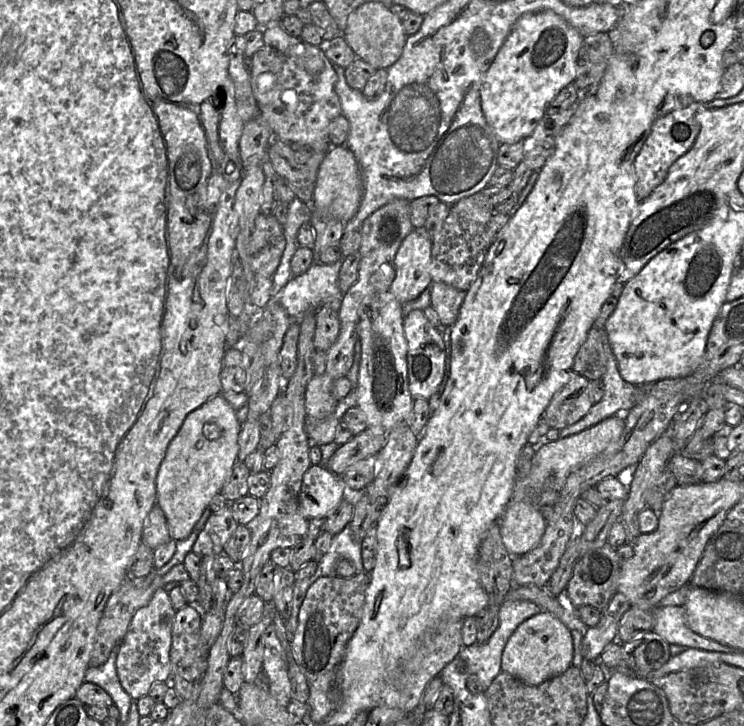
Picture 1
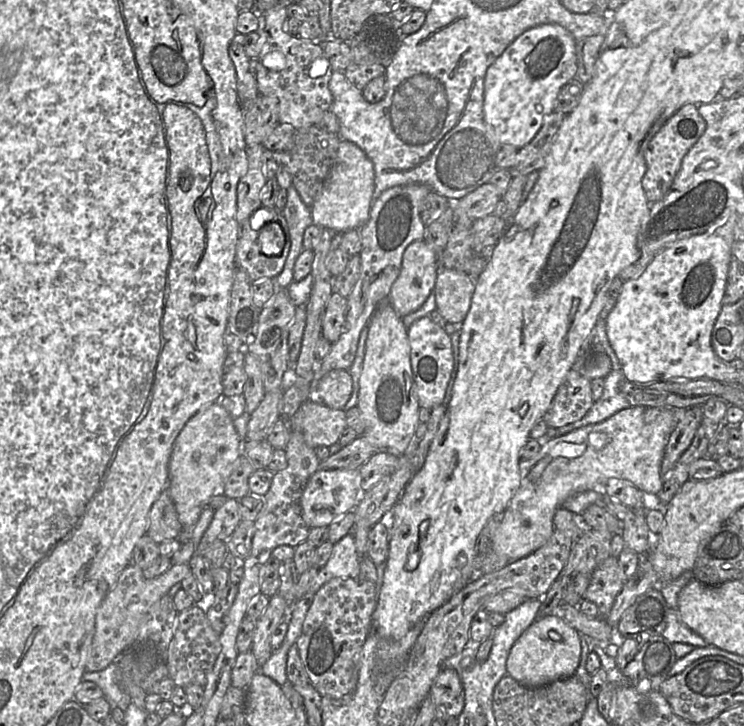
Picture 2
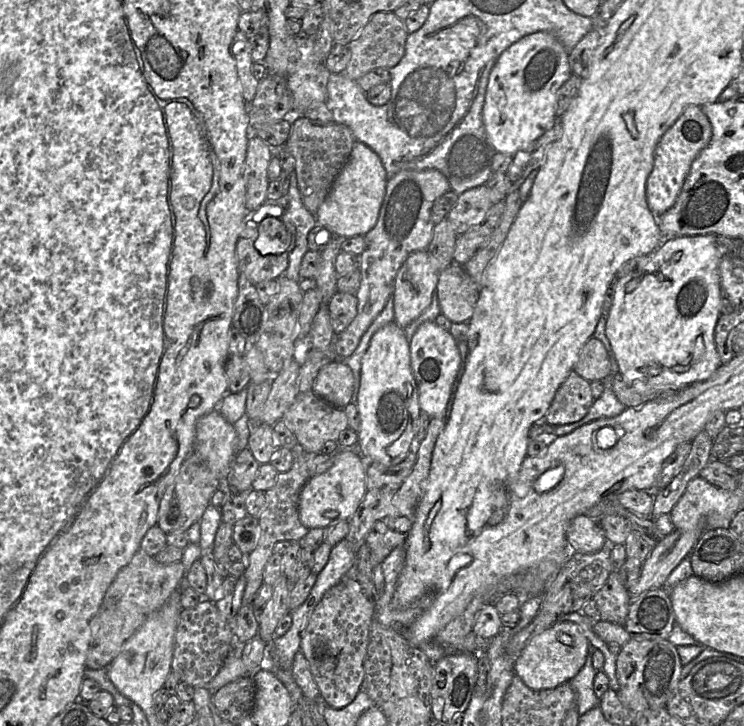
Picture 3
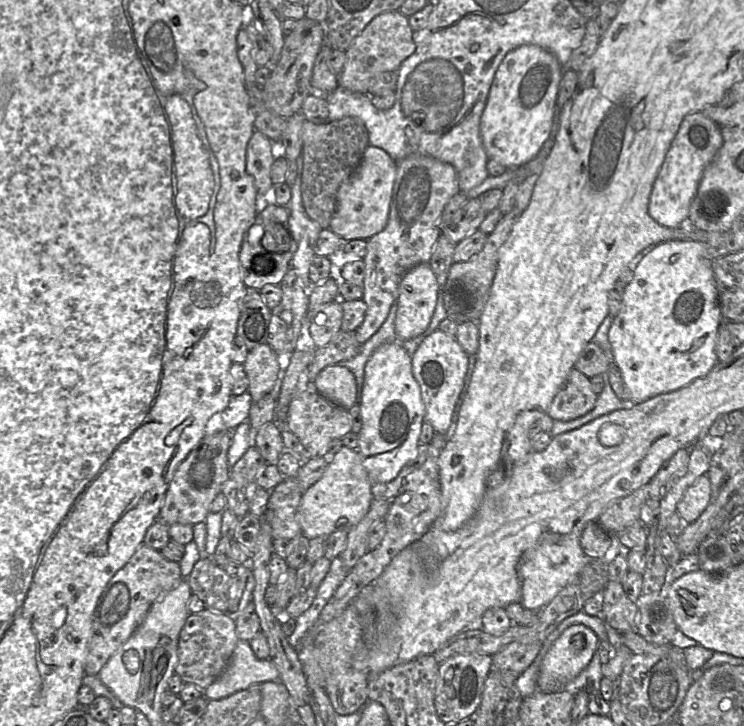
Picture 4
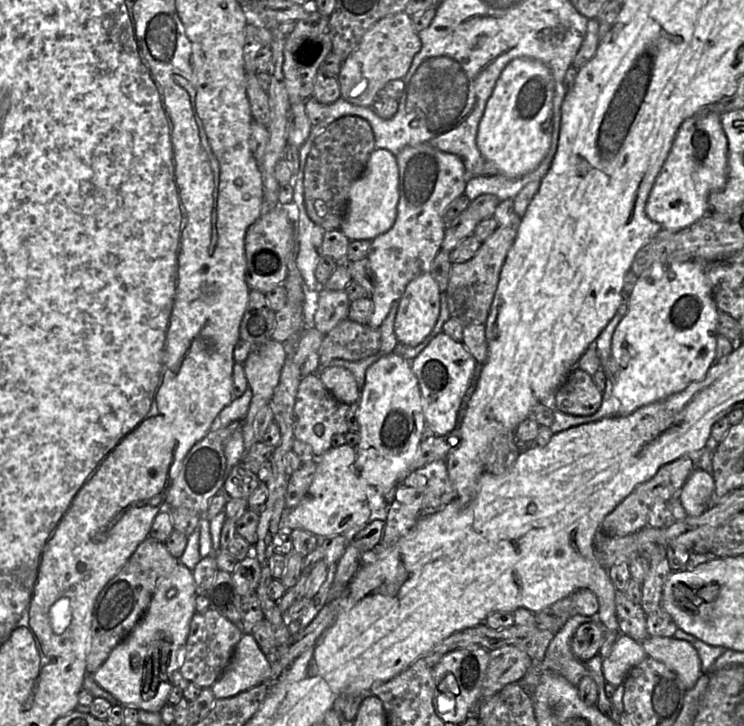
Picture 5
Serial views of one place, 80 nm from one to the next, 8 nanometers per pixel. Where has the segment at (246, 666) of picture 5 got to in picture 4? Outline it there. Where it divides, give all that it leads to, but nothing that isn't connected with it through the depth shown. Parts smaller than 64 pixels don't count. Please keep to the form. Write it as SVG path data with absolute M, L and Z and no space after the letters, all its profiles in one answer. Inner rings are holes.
M238 640L227 667L202 695L208 700L220 699L251 685L276 680L279 672L272 661L258 659L249 641Z

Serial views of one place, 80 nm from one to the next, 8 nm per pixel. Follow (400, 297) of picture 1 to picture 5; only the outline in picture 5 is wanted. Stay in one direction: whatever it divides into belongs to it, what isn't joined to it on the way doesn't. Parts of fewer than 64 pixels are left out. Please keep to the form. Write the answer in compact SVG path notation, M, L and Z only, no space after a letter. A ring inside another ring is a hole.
M430 272L409 282L398 302L394 334L399 343L417 346L432 332L440 311L440 290Z

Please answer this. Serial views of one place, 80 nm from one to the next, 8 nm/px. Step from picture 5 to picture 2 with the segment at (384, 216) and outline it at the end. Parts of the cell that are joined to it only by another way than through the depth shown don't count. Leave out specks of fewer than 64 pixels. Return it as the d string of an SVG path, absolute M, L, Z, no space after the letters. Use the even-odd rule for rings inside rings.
M340 142L335 162L311 207L313 224L342 233L359 230L369 219L375 188L373 162L353 142Z

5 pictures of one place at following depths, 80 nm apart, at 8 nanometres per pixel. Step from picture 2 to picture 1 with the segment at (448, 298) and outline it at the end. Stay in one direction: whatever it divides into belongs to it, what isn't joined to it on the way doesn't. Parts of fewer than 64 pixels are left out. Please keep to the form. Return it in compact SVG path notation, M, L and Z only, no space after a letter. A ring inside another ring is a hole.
M443 282L431 284L431 306L445 326L452 327L457 321L466 294L467 291L456 289Z

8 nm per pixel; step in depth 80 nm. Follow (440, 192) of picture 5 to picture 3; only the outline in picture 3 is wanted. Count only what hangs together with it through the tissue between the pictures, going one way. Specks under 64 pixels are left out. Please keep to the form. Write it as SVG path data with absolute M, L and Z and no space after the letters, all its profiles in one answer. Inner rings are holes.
M435 169L403 170L389 177L377 223L364 235L365 249L360 254L361 282L355 294L357 315L333 340L338 360L343 361L353 354L362 336L383 311L392 297L397 273L407 257L412 252L427 250L433 238L433 203L448 191L450 185L447 178Z

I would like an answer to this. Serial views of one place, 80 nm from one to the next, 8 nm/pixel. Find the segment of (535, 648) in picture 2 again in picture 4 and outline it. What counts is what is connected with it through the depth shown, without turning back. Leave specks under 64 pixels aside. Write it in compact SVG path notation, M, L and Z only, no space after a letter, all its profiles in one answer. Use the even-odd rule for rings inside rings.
M573 624L566 628L554 643L543 654L537 690L544 693L562 691L565 684L575 678L588 664L597 651L599 638L589 627Z

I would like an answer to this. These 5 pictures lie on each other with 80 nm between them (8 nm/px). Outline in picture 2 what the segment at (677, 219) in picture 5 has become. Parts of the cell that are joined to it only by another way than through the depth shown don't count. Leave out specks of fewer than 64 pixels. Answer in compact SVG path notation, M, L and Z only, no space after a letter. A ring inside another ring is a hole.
M686 104L668 117L649 140L644 150L645 173L641 184L647 201L652 204L662 200L669 192L682 161L706 129L706 122L698 111L699 105Z

